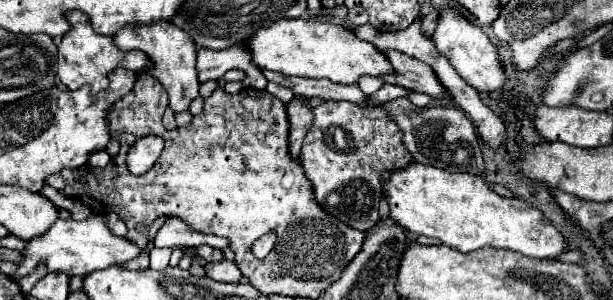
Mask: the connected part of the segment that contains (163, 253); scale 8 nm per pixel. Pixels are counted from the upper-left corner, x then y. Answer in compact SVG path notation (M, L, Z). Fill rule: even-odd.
M148 246L148 248L144 248L144 252L150 256L150 268L152 268L152 270L162 270L162 268L166 268L168 262L170 262L172 248Z

